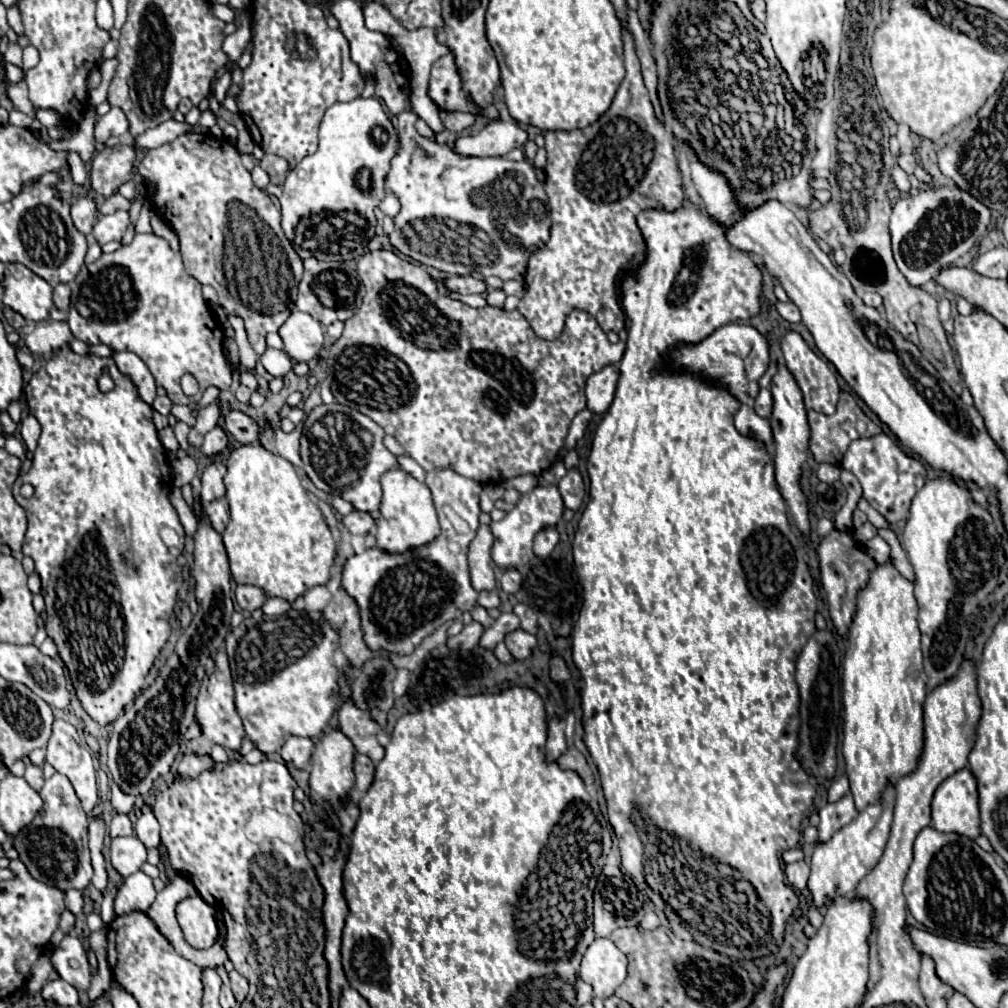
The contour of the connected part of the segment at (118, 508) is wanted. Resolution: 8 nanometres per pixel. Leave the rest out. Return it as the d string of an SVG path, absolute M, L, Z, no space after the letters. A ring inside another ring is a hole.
M69 346L57 350L29 380L29 384L25 386L25 398L29 404L31 414L35 416L37 412L37 420L43 428L41 438L39 438L39 446L35 450L33 456L33 466L27 472L27 476L17 478L15 486L13 486L13 496L17 500L19 506L25 508L27 512L27 534L25 534L25 542L23 542L23 554L31 556L35 562L35 572L41 576L41 586L43 586L43 598L47 604L47 634L55 640L57 648L59 648L59 656L63 658L63 662L67 664L71 678L73 678L73 686L77 690L77 698L81 700L83 708L87 710L87 714L97 720L101 726L107 726L109 722L113 722L123 706L127 702L131 702L135 698L135 694L141 690L141 686L145 684L145 678L153 666L155 656L159 654L159 650L165 646L167 638L169 638L169 618L173 614L173 606L175 606L175 598L177 598L177 590L183 584L183 578L179 576L181 570L177 568L175 560L177 556L183 552L183 544L185 544L185 532L183 526L179 522L179 516L175 512L175 508L169 502L169 492L171 492L171 466L167 464L167 452L159 442L155 424L153 424L153 408L141 400L135 384L131 382L129 376L125 376L123 372L119 372L117 364L113 358L99 358L93 354L85 354L79 356L75 354ZM109 368L109 374L115 382L115 388L111 392L101 392L97 388L97 380L101 378L101 370ZM21 484L31 484L35 488L35 494L31 498L23 498L19 488Z

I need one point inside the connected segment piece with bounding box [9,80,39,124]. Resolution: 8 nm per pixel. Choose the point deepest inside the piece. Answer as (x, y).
(17, 92)

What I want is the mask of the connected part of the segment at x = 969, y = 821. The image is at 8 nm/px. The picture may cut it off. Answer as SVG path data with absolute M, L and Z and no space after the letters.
M969 768L955 772L935 790L931 810L931 826L939 832L955 832L971 840L981 834L977 782Z

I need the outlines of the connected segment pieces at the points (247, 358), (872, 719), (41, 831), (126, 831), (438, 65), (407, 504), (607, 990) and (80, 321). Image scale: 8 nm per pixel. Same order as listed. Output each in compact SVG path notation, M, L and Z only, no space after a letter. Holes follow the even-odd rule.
M229 316L229 322L231 322L231 326L235 328L235 340L237 340L237 348L239 348L241 366L255 374L255 366L257 366L259 356L253 352L253 348L251 348L249 342L247 342L247 334L245 334L245 328L243 328L243 320L237 318L237 316Z
M893 560L871 570L869 582L857 594L857 610L849 626L847 652L843 662L843 756L847 764L847 778L855 806L865 808L879 800L887 780L897 782L899 776L911 774L917 766L923 748L923 702L925 702L925 670L921 640L917 628L917 604L913 584L899 574Z
M53 774L41 788L43 808L19 834L13 836L13 848L19 852L19 860L27 866L29 874L61 892L85 890L93 876L91 858L87 852L87 816L75 796L75 790L67 776Z
M113 818L113 820L111 820L111 824L109 824L109 832L111 832L111 838L133 834L131 820L129 820L129 818Z
M447 54L433 64L431 80L429 80L429 96L443 110L463 110L477 112L471 100L461 90L459 72L455 68L453 56Z
M391 468L381 476L383 486L383 502L381 502L381 518L377 520L377 546L387 552L405 552L407 548L423 546L431 542L439 534L437 512L431 502L429 488L413 478L409 472L401 468Z
M595 938L595 942L583 954L579 972L579 976L593 986L595 996L597 998L611 996L615 988L623 984L625 974L627 974L625 954L609 938Z
M135 234L131 244L123 244L111 254L101 254L93 264L87 264L87 276L79 280L79 286L71 288L71 308L69 308L69 328L75 338L85 344L107 344L113 350L135 352L155 376L157 386L167 390L173 404L199 402L207 386L217 386L225 390L231 386L231 372L223 358L223 334L217 330L217 322L207 302L201 296L201 284L185 272L179 252L173 252L169 244L155 234ZM193 374L199 382L199 392L189 398L181 390L181 376Z

